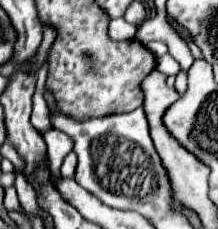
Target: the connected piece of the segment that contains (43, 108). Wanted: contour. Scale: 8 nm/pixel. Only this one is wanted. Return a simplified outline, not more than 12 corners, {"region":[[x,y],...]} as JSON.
{"region":[[48,56],[37,72],[31,123],[40,133],[50,128],[44,99]]}

